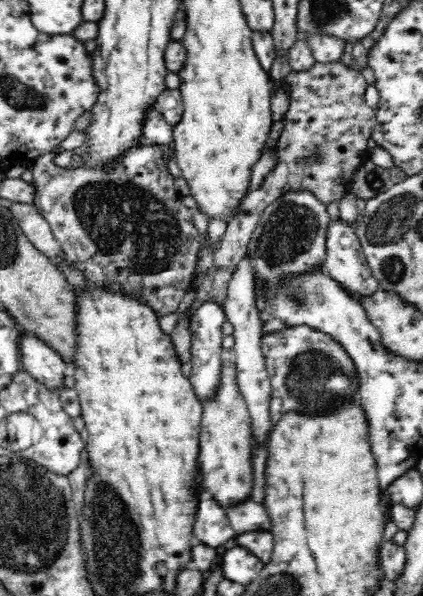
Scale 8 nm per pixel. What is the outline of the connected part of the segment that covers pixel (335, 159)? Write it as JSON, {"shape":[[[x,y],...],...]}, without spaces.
{"shape":[[[343,61],[328,64],[316,63],[311,69],[291,73],[288,76],[288,82],[291,103],[286,113],[284,130],[277,143],[277,165],[265,175],[263,183],[257,189],[247,191],[238,207],[238,213],[228,221],[220,247],[213,255],[213,266],[221,270],[233,269],[245,257],[245,253],[248,253],[248,243],[251,241],[254,229],[259,223],[261,214],[270,203],[286,193],[297,190],[311,192],[321,204],[325,204],[325,207],[333,202],[340,203],[350,192],[355,172],[369,158],[367,141],[371,138],[377,120],[375,119],[376,110],[367,106],[363,98],[368,84],[361,74],[361,69],[354,69],[345,65]]]}

